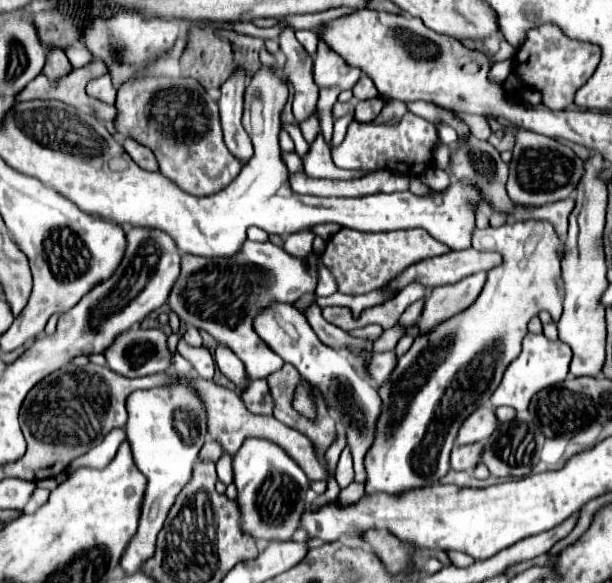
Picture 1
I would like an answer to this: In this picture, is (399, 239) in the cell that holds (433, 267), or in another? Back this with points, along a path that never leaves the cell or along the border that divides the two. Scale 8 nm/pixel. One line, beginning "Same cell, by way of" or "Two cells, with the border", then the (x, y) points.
Two cells, with the border (381, 289), (392, 278), (399, 276), (400, 272), (403, 272), (408, 266), (432, 256), (447, 254), (451, 250)

